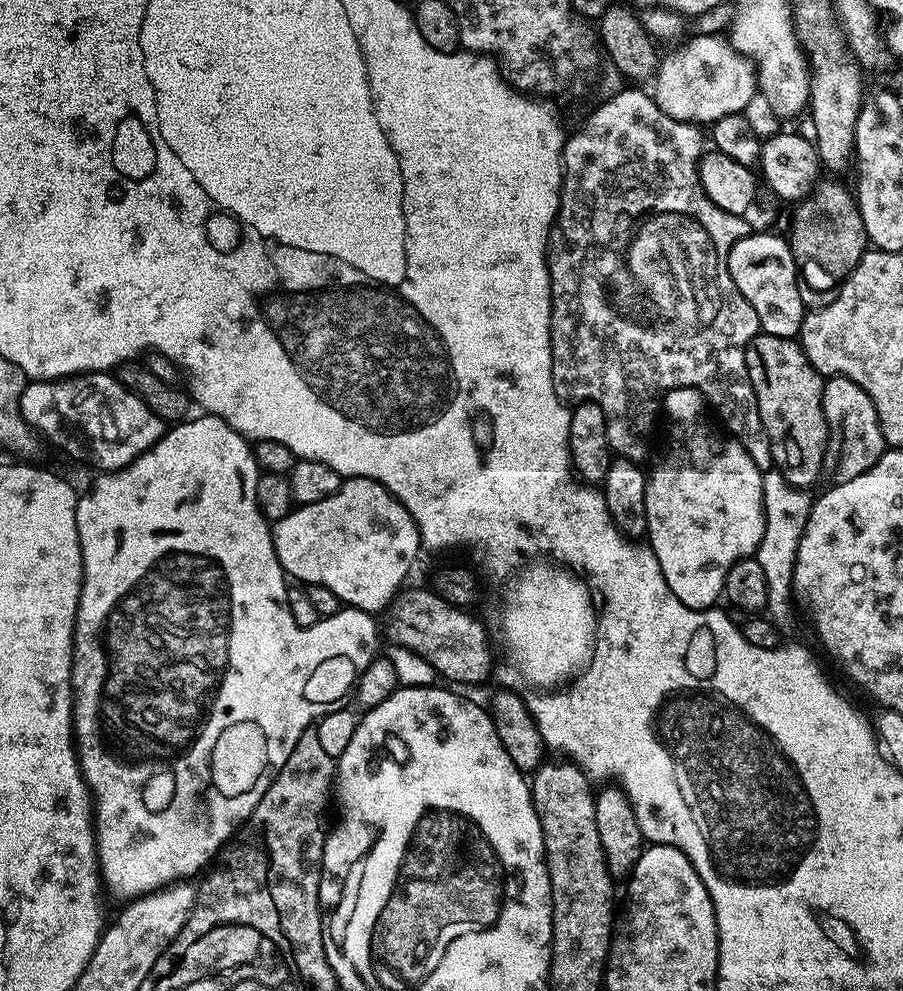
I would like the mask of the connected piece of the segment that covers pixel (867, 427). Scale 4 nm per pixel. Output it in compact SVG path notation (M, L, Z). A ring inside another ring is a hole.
M845 376L827 377L822 394L822 410L830 429L830 456L831 459L836 459L837 481L854 478L880 461L886 445L874 402L868 397L866 390L862 390Z

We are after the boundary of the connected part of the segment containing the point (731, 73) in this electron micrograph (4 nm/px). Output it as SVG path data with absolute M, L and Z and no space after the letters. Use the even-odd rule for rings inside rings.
M696 36L693 40L686 41L685 44L679 44L675 45L677 48L673 52L663 53L659 67L654 73L656 105L666 114L670 114L670 118L697 126L705 126L704 124L712 126L726 115L743 113L746 109L744 107L752 99L757 99L758 85L755 67L752 61L745 59L740 52L732 49L727 39L719 40L716 36Z

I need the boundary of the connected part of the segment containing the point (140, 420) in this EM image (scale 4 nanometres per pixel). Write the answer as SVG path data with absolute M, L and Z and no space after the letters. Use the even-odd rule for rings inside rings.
M81 372L59 380L32 380L20 399L20 409L31 427L40 434L45 432L56 444L61 444L76 460L93 460L100 470L125 468L136 457L157 444L166 431L165 421L158 418L126 386L122 386L115 375L108 372Z

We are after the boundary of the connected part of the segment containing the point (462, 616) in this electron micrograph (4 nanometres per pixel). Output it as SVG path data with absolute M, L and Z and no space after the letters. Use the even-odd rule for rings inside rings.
M412 588L409 592L401 591L393 599L390 612L396 616L388 620L387 639L417 652L437 674L453 680L448 682L453 685L480 684L487 676L489 679L494 666L494 657L488 649L489 633L486 628L484 633L483 626L471 616L471 611L450 607L431 590L423 592L420 588Z

